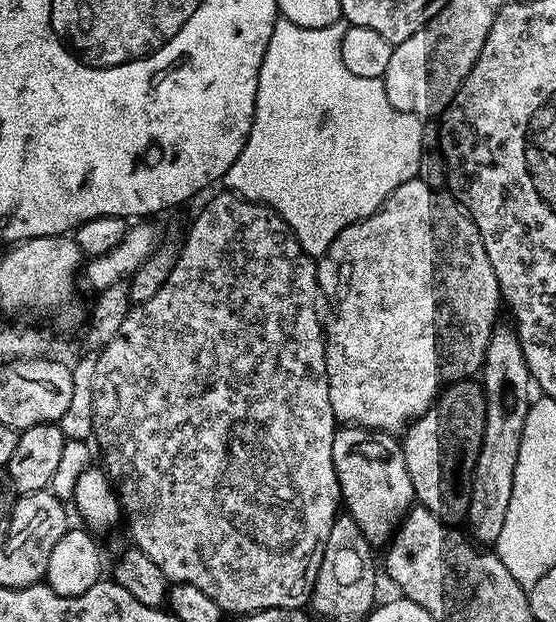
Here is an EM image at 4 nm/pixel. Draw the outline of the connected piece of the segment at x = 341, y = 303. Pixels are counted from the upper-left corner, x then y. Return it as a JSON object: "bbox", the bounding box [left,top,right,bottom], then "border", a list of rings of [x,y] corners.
{"bbox":[325,178,501,433],"border":[[[423,178],[405,182],[397,186],[397,190],[393,190],[393,194],[389,194],[387,201],[371,216],[358,220],[356,224],[345,226],[345,230],[337,234],[331,246],[329,260],[335,264],[347,264],[339,276],[344,292],[340,294],[339,301],[335,304],[335,317],[332,318],[331,324],[329,320],[325,328],[325,366],[329,378],[329,402],[340,425],[372,428],[374,432],[402,433],[412,420],[423,414],[430,404],[435,402],[436,396],[446,385],[474,377],[482,369],[485,350],[489,346],[489,338],[497,323],[495,315],[498,314],[499,308],[501,312],[499,283],[497,274],[493,274],[493,266],[489,266],[489,254],[485,254],[485,246],[477,226],[460,208],[455,197],[446,191],[443,192],[430,188]]]}

